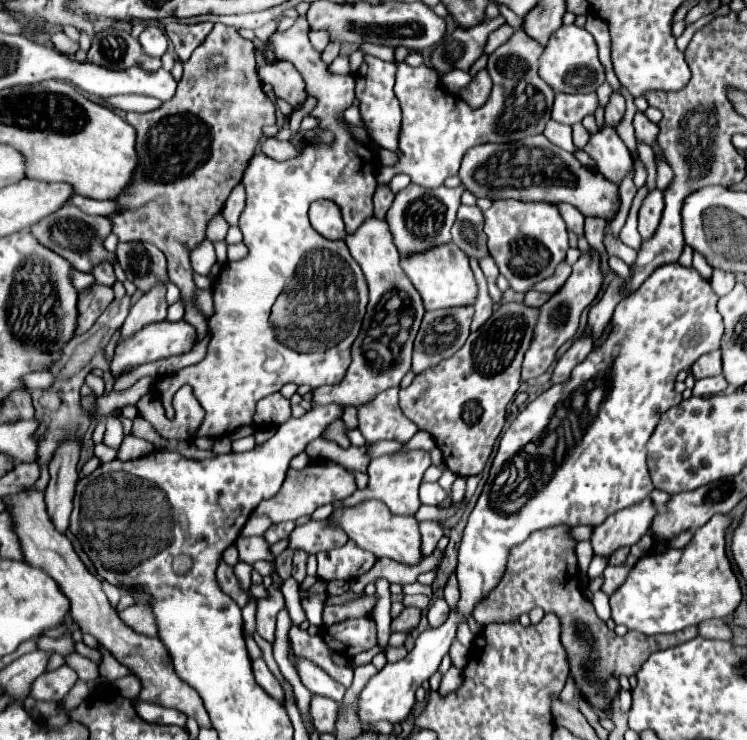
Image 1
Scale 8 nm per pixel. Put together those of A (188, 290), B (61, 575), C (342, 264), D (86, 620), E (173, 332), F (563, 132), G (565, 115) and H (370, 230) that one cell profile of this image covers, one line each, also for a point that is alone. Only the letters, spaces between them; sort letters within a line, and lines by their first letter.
A
B D
C
E
F
G
H

